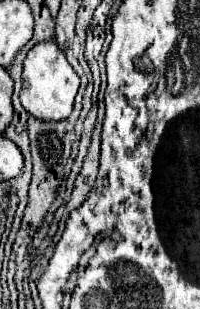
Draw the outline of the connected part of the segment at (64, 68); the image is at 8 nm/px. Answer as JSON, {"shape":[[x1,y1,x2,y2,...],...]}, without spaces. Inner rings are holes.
{"shape":[[54,40,40,42,28,52,24,60,24,72,22,72,20,102,30,116,40,118,44,122,60,122,62,118,68,118,68,114,72,114,72,108,74,108,78,86,80,86,78,74,72,70,64,54,58,52,58,46]]}

